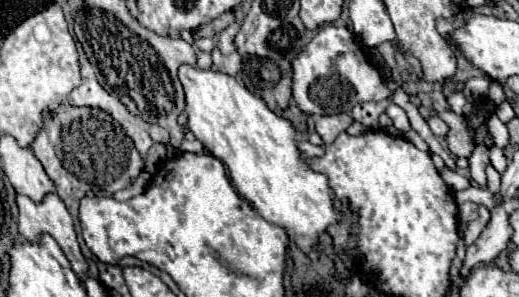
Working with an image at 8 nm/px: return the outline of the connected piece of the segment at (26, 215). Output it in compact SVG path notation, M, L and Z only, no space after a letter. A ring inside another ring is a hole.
M18 194L18 196L16 196L16 202L18 202L18 210L20 210L20 216L18 216L20 234L22 234L28 242L32 242L32 244L36 244L42 234L50 234L50 236L60 244L60 248L62 248L62 252L66 254L66 258L70 260L72 270L78 274L80 280L84 280L84 278L86 278L86 272L88 272L88 262L86 262L86 258L82 256L82 252L80 252L72 218L70 218L70 214L68 214L64 202L58 198L58 194L48 194L48 196L44 198L44 202L40 202L40 204L28 200L28 196Z

